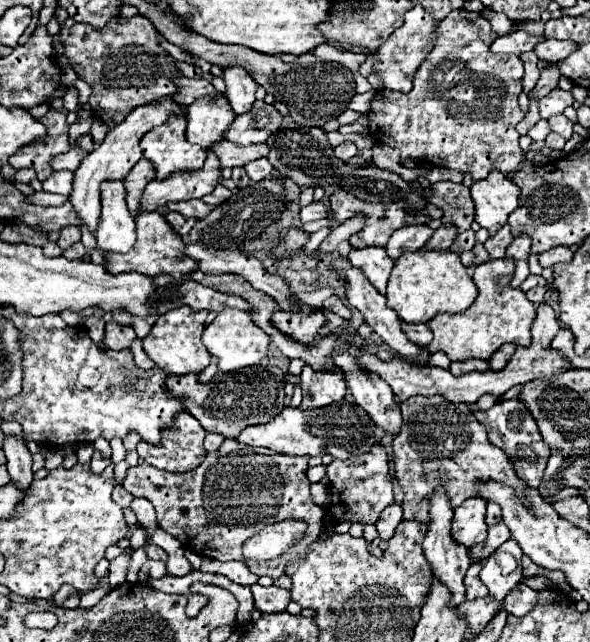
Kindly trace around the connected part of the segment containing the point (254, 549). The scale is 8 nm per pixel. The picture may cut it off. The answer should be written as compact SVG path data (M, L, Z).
M282 521L282 523L274 523L270 527L264 527L258 535L254 535L252 539L248 539L244 543L246 555L252 559L274 559L278 555L282 555L284 551L288 551L306 531L306 525L302 521Z

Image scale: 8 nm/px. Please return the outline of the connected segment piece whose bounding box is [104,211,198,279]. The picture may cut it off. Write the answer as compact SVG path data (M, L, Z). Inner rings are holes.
M144 211L142 215L136 215L134 223L136 223L136 233L138 233L134 249L130 249L128 253L112 253L112 251L104 253L104 261L106 261L104 267L108 273L118 275L118 273L136 271L148 277L156 277L164 273L174 279L184 279L192 271L198 269L198 265L194 265L192 259L186 259L186 255L182 255L184 241L178 233L174 233L174 229L168 225L164 215L160 215L158 211Z

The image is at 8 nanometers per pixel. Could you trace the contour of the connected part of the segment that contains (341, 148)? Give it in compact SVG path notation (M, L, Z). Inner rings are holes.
M342 143L342 145L338 145L336 149L334 149L334 155L338 157L338 159L342 159L342 161L350 161L354 155L356 155L356 145L354 143Z

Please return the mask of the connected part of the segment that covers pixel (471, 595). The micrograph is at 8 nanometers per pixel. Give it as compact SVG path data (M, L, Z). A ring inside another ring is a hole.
M472 563L468 573L466 573L466 579L464 579L464 585L466 585L466 599L478 599L478 597L486 597L488 595L488 589L486 585L480 581L478 573L480 573L482 565L480 563Z

